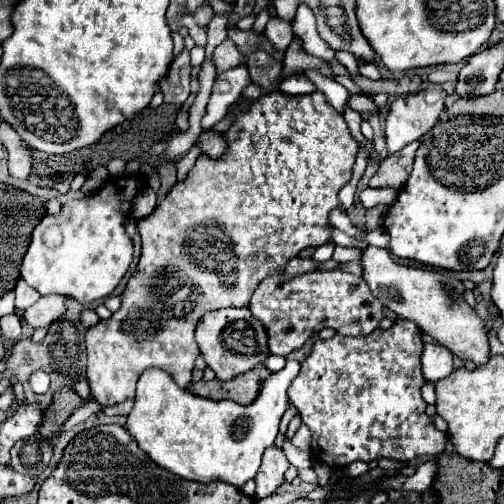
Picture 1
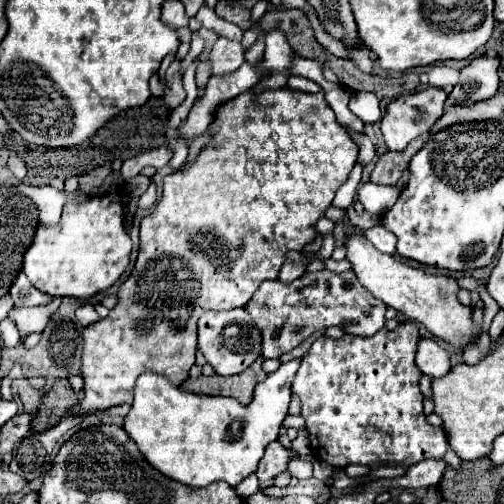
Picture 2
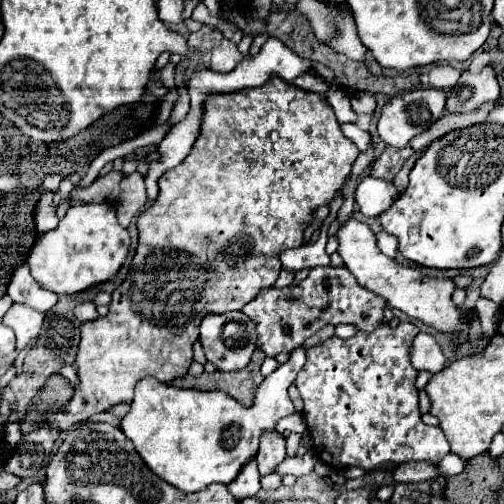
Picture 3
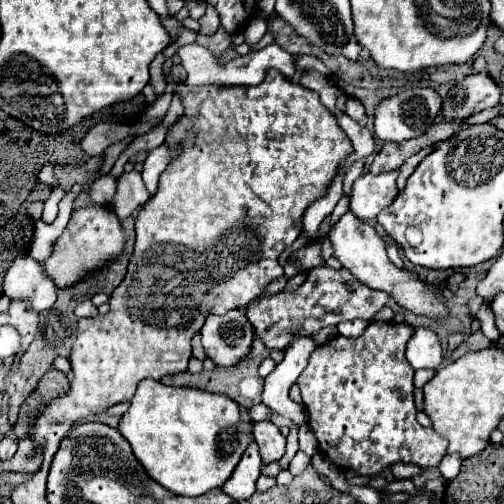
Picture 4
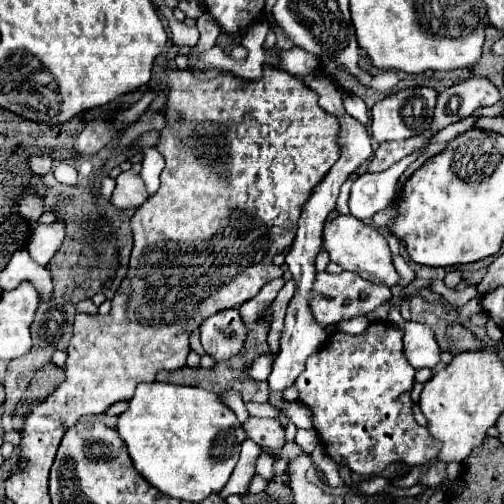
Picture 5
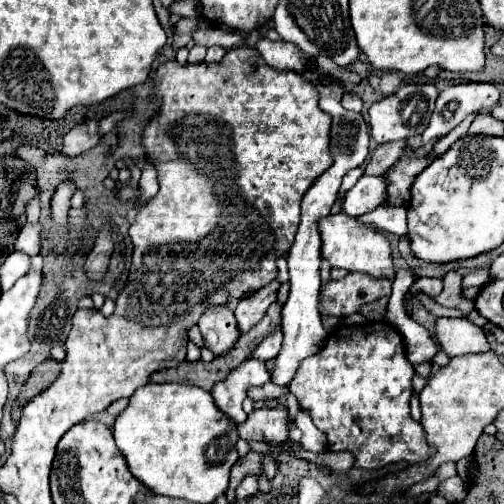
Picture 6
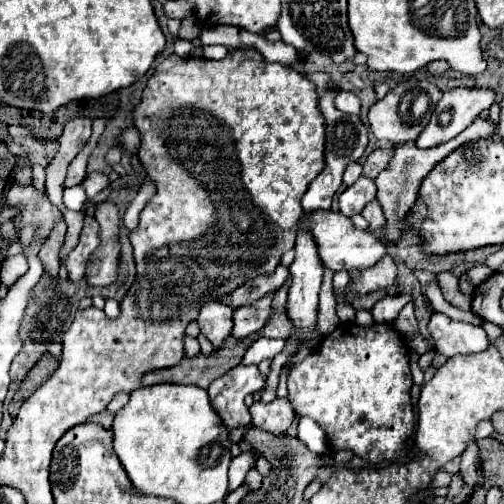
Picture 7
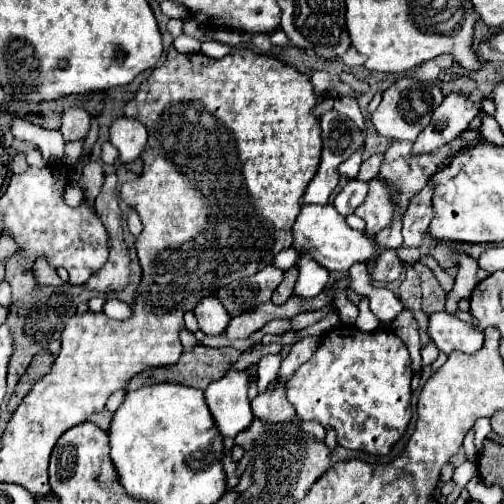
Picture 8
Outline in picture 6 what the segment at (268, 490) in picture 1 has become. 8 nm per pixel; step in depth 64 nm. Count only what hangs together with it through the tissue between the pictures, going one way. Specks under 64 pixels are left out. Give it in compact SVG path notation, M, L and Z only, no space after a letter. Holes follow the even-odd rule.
M278 404L274 408L254 408L248 420L238 426L238 436L242 440L276 440L284 442L288 438L288 408Z

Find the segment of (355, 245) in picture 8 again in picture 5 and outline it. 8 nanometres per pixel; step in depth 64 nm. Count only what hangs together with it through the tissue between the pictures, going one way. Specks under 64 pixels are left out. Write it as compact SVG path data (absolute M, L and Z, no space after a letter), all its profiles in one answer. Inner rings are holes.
M342 214L332 222L324 224L324 248L330 254L332 262L340 264L344 270L352 270L360 274L362 278L374 284L394 286L398 280L398 274L392 264L392 252L388 248L386 238L376 228L366 226L362 220L352 218L350 214Z

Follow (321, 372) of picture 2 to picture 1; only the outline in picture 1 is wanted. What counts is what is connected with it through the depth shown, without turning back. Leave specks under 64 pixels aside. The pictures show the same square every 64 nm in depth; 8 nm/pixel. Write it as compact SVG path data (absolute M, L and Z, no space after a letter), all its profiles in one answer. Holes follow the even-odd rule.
M396 320L390 330L378 328L372 336L340 336L330 340L316 340L312 352L302 362L300 374L288 388L290 402L298 408L302 424L312 432L312 456L328 466L348 466L356 460L374 462L392 458L398 462L412 462L420 456L440 456L446 448L446 434L434 428L426 416L426 402L420 396L424 376L420 370L422 330L408 320Z

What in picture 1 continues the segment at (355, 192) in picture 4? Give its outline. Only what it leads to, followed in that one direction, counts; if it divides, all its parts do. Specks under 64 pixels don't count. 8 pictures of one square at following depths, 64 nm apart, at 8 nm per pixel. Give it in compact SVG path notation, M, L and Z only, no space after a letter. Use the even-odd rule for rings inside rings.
M364 188L358 196L358 200L364 204L366 210L376 208L376 206L392 206L398 196L398 190L394 188Z

